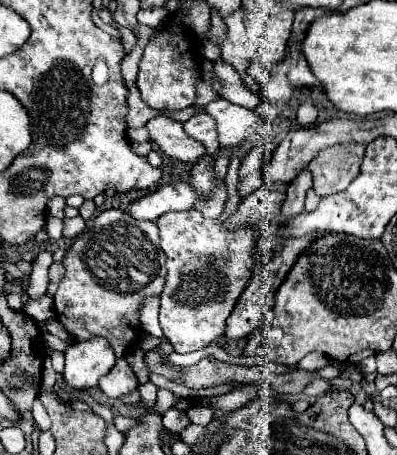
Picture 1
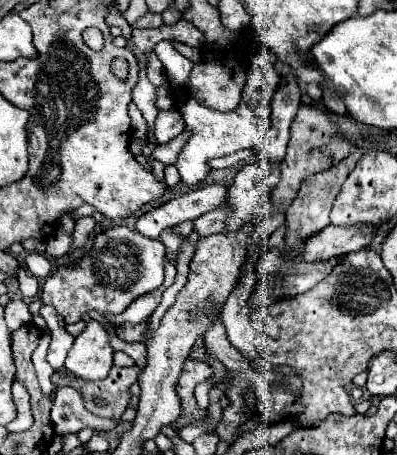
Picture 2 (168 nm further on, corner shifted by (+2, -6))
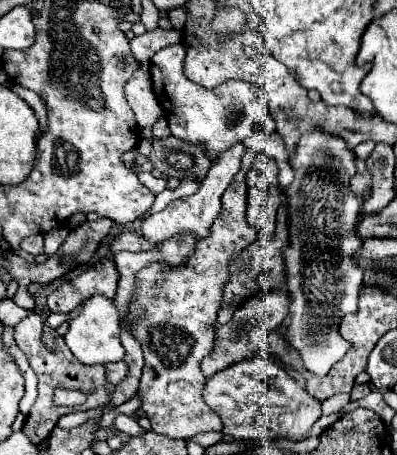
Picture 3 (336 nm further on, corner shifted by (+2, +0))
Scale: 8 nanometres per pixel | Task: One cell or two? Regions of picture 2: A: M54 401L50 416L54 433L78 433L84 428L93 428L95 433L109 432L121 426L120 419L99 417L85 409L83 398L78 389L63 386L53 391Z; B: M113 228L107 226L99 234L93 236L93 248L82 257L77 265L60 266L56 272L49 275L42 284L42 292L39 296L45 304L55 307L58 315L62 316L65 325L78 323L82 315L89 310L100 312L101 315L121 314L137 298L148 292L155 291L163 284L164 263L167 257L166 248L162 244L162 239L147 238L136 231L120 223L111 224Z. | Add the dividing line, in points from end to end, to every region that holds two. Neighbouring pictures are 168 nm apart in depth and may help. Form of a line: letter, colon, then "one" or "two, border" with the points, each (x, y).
A: one
B: one

